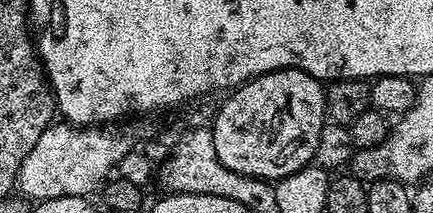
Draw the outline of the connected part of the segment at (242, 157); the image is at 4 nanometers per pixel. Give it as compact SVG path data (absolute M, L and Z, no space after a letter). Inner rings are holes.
M276 69L274 73L262 73L238 85L221 105L217 118L211 122L215 155L223 167L244 177L259 177L276 183L292 173L301 173L304 165L314 160L319 135L327 124L325 116L326 86L318 78L307 75L301 69Z

